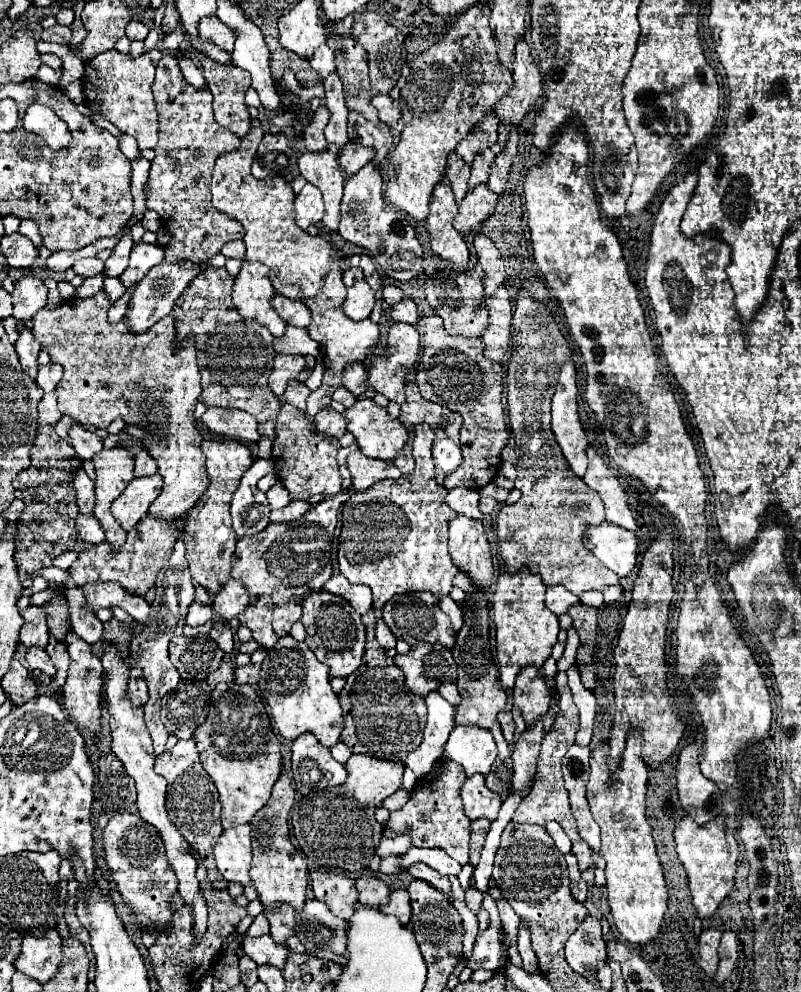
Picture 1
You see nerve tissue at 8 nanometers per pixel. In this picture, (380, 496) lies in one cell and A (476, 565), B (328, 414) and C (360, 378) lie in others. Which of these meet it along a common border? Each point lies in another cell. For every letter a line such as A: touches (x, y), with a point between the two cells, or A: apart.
A: touches (447, 542)
B: apart
C: apart

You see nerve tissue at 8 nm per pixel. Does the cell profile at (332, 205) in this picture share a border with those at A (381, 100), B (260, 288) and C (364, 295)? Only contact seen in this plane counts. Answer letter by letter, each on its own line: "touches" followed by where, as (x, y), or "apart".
A: apart
B: apart
C: apart

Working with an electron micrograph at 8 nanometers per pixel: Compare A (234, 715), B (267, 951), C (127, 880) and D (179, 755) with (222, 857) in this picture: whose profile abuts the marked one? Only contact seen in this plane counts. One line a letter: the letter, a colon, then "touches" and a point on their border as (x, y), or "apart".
A: touches (237, 824)
B: apart
C: apart
D: touches (221, 873)

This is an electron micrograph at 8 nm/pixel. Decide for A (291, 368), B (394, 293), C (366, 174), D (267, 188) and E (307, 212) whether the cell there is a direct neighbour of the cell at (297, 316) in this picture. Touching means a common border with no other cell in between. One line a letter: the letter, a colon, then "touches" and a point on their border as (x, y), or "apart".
A: apart
B: apart
C: apart
D: touches (299, 301)
E: apart

